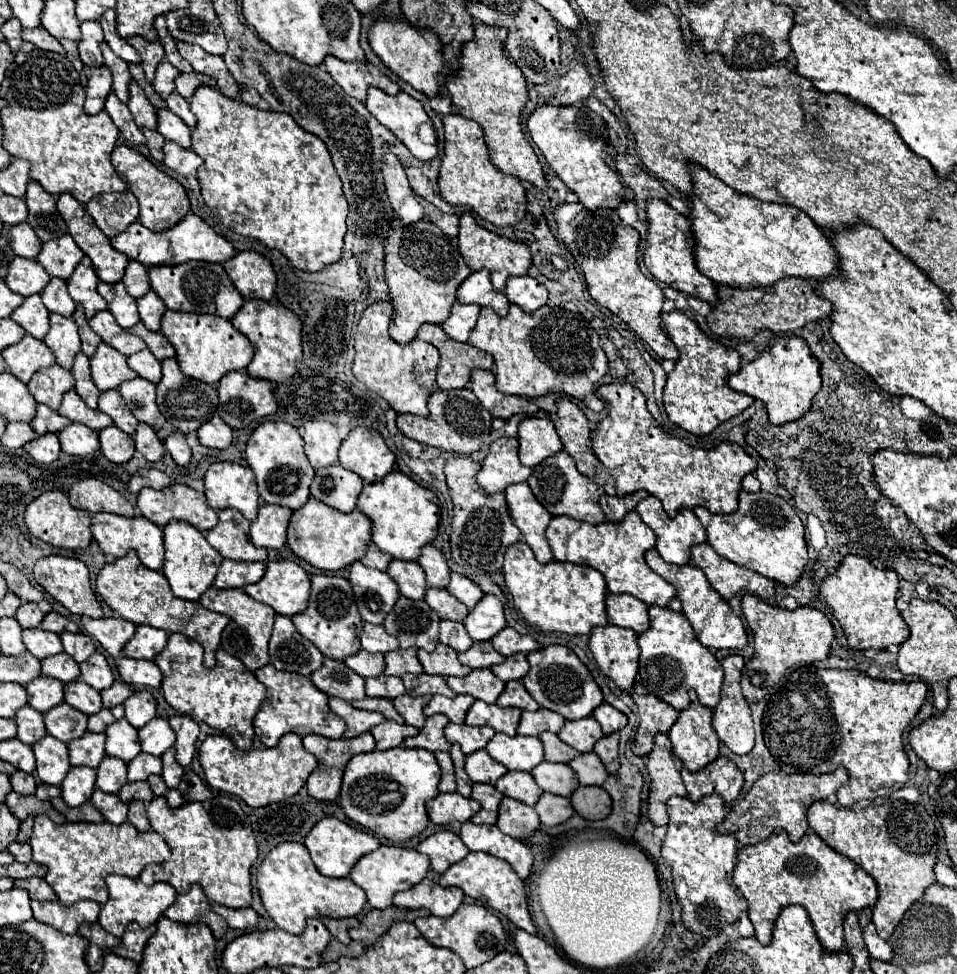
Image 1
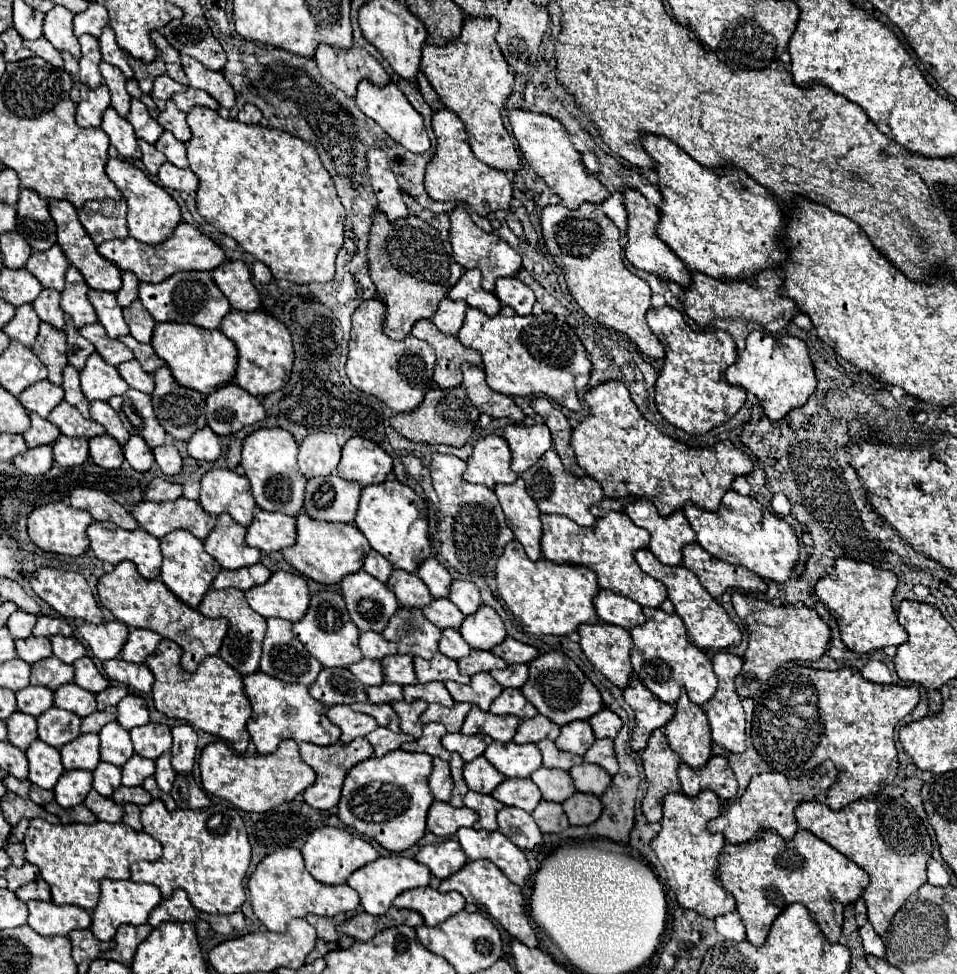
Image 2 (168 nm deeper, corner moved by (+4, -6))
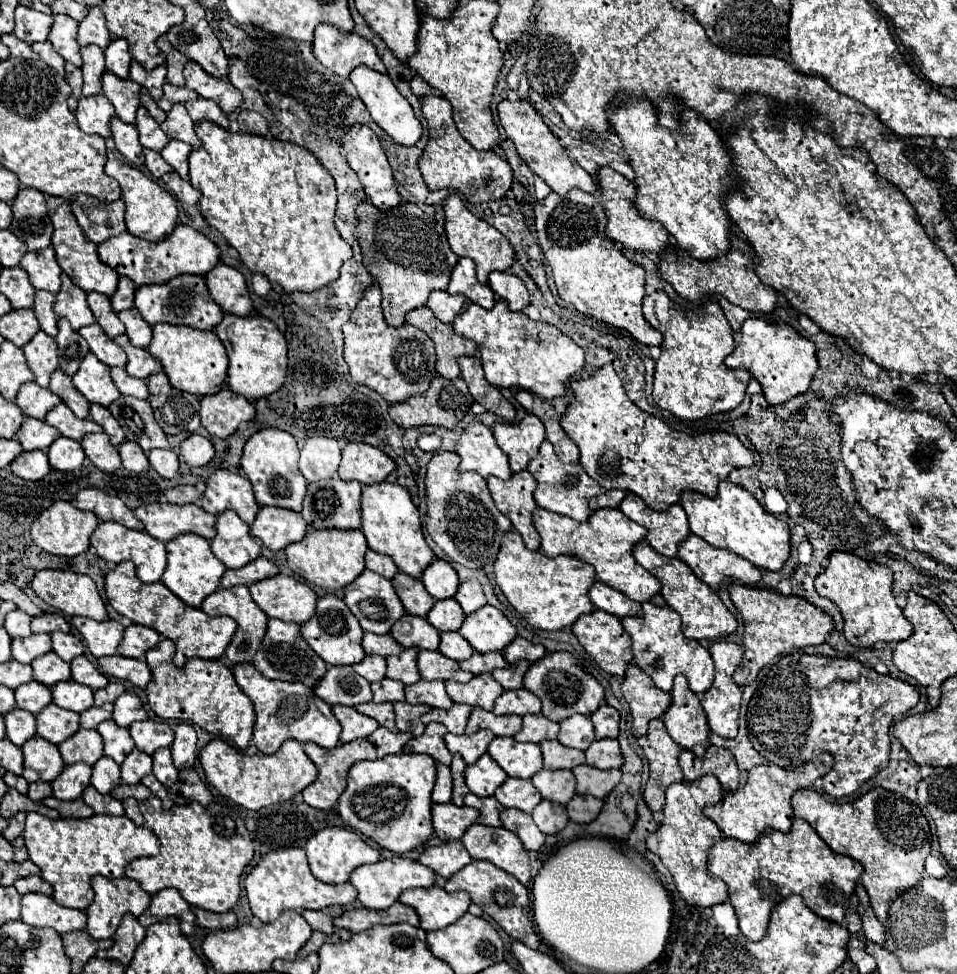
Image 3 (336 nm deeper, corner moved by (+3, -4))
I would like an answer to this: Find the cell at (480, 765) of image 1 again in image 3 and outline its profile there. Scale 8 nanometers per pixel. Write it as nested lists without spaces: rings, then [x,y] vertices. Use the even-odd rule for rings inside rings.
[[[483,754],[475,764],[467,766],[465,770],[465,782],[469,790],[481,798],[493,796],[493,792],[505,782],[505,778],[507,774],[489,754]]]

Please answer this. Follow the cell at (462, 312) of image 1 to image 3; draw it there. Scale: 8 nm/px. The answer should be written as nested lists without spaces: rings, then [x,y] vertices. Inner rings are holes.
[[[435,290],[429,294],[429,300],[427,300],[427,306],[433,310],[433,314],[445,322],[445,324],[451,324],[455,314],[459,314],[459,310],[463,308],[463,302],[465,302],[465,296],[461,294],[449,294],[445,290]]]

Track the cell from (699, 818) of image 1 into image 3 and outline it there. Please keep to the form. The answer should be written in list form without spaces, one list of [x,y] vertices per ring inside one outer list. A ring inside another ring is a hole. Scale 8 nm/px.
[[[705,774],[695,782],[677,782],[671,784],[665,792],[665,808],[663,822],[659,828],[649,834],[647,848],[661,858],[661,862],[673,874],[675,886],[681,898],[691,906],[713,906],[727,900],[727,886],[721,878],[713,876],[707,870],[707,854],[709,848],[721,840],[721,830],[703,814],[707,804],[715,804],[723,798],[723,788],[713,774]]]

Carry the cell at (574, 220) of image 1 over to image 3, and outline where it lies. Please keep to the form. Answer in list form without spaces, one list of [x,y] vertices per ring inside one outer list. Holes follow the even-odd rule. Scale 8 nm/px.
[[[573,188],[567,196],[551,192],[547,198],[535,202],[533,210],[539,246],[553,270],[559,298],[573,304],[581,314],[627,330],[645,346],[659,346],[663,340],[661,332],[655,330],[641,312],[645,270],[623,254],[619,242],[605,236],[607,216],[599,200],[593,194]]]

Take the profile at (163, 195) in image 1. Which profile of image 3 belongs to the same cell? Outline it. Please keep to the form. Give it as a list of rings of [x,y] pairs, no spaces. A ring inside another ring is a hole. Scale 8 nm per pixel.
[[[109,160],[105,164],[105,174],[115,178],[121,186],[121,194],[123,194],[123,202],[125,202],[127,232],[131,232],[137,238],[149,240],[149,242],[165,240],[173,232],[173,228],[177,226],[177,206],[169,192],[165,192],[157,182],[149,180],[143,172],[139,172],[137,168],[129,166],[121,160]]]

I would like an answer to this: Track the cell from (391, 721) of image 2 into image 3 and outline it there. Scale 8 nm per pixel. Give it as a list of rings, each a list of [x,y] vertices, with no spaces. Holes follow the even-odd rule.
[[[365,702],[365,704],[359,704],[357,710],[365,716],[371,716],[375,718],[381,726],[389,728],[389,730],[397,730],[395,728],[395,712],[393,712],[393,704],[391,702],[383,702],[383,704],[377,704],[377,702]]]

